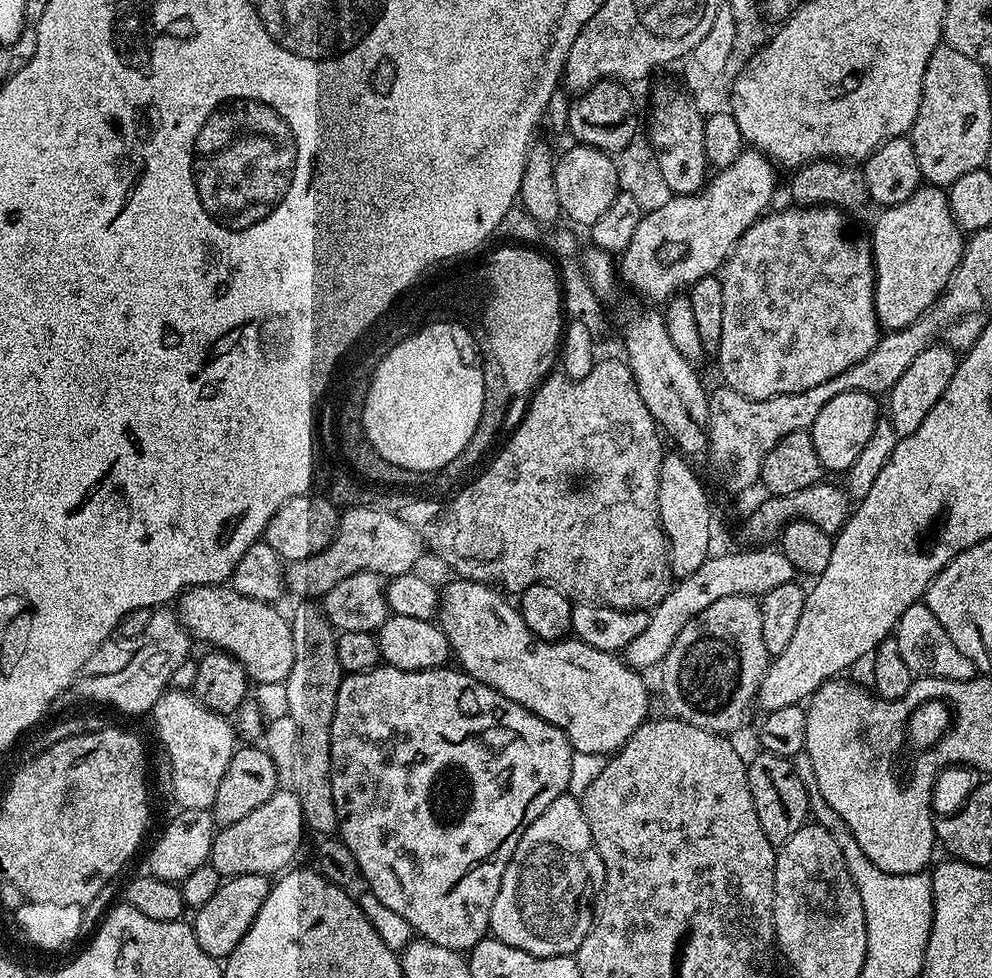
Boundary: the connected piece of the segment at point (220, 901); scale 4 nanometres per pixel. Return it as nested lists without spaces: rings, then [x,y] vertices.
[[[258,874],[227,877],[220,888],[214,890],[206,906],[195,909],[193,916],[196,917],[191,917],[190,923],[198,938],[198,946],[202,946],[206,954],[217,958],[227,958],[236,949],[238,942],[242,942],[254,918],[258,918],[258,910],[262,910],[262,902],[266,902],[269,887],[269,877]]]

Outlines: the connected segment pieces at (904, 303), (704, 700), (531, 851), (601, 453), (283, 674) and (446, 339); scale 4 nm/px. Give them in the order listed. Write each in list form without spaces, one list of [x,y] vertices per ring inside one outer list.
[[[922,186],[917,192],[910,194],[906,202],[898,202],[898,206],[890,206],[879,214],[881,216],[877,218],[872,232],[870,231],[872,261],[876,271],[874,282],[876,316],[880,319],[881,329],[908,328],[939,300],[947,288],[964,253],[966,236],[954,222],[947,191],[940,186]]]
[[[731,596],[730,598],[722,598],[718,602],[714,602],[714,606],[706,606],[706,610],[702,610],[702,614],[698,614],[695,618],[692,619],[691,622],[688,623],[686,627],[684,627],[682,634],[678,634],[678,638],[674,638],[674,646],[670,646],[670,654],[666,654],[666,658],[658,666],[658,673],[660,672],[660,684],[662,687],[664,687],[664,696],[666,699],[668,699],[669,706],[672,707],[671,715],[675,717],[675,719],[685,720],[686,722],[690,722],[694,726],[702,726],[702,730],[710,730],[711,732],[718,732],[721,734],[733,734],[732,732],[738,731],[739,728],[747,722],[748,715],[751,714],[752,708],[754,712],[754,705],[757,703],[760,694],[760,683],[762,682],[762,678],[766,674],[769,663],[770,653],[766,650],[766,642],[762,642],[762,614],[760,613],[759,603],[757,603],[757,601],[750,596]]]
[[[567,794],[554,798],[546,810],[522,834],[506,870],[498,898],[494,898],[490,932],[495,939],[506,942],[535,956],[571,956],[582,946],[582,938],[592,929],[594,909],[604,891],[602,858],[592,841],[590,826],[582,814],[579,799]]]
[[[601,359],[590,370],[590,382],[586,386],[581,380],[574,380],[574,398],[554,400],[554,432],[519,432],[513,427],[510,438],[504,449],[492,460],[492,465],[485,467],[454,498],[442,502],[440,500],[412,500],[406,503],[398,514],[411,529],[422,535],[423,543],[438,554],[455,572],[457,577],[465,580],[476,580],[479,584],[499,586],[505,593],[519,594],[532,584],[547,582],[555,584],[561,592],[580,602],[590,604],[608,604],[611,608],[626,610],[655,609],[656,605],[666,598],[672,589],[672,557],[670,541],[660,524],[660,507],[658,506],[658,482],[662,470],[662,458],[666,451],[661,429],[656,419],[646,410],[646,402],[642,402],[642,394],[638,394],[638,386],[632,377],[632,370],[623,359]]]
[[[203,584],[197,588],[186,588],[180,593],[174,611],[180,617],[180,625],[188,631],[189,637],[205,640],[213,649],[228,652],[248,672],[249,681],[257,685],[283,683],[294,666],[294,638],[289,617],[276,609],[275,603],[258,602],[238,594],[231,586]]]
[[[454,323],[449,328],[431,328],[430,331],[420,336],[410,338],[408,345],[400,344],[400,349],[393,353],[393,356],[388,361],[385,361],[382,370],[376,372],[374,391],[368,395],[362,410],[362,422],[366,430],[366,438],[371,438],[376,443],[376,447],[383,450],[384,456],[390,458],[390,463],[405,473],[436,472],[439,468],[446,467],[447,464],[455,465],[458,461],[456,454],[458,446],[465,439],[474,438],[474,430],[476,429],[474,418],[480,416],[480,399],[484,397],[484,370],[480,362],[477,341],[474,339],[473,333],[471,331],[468,333],[467,330],[469,329],[465,325],[456,325]]]

